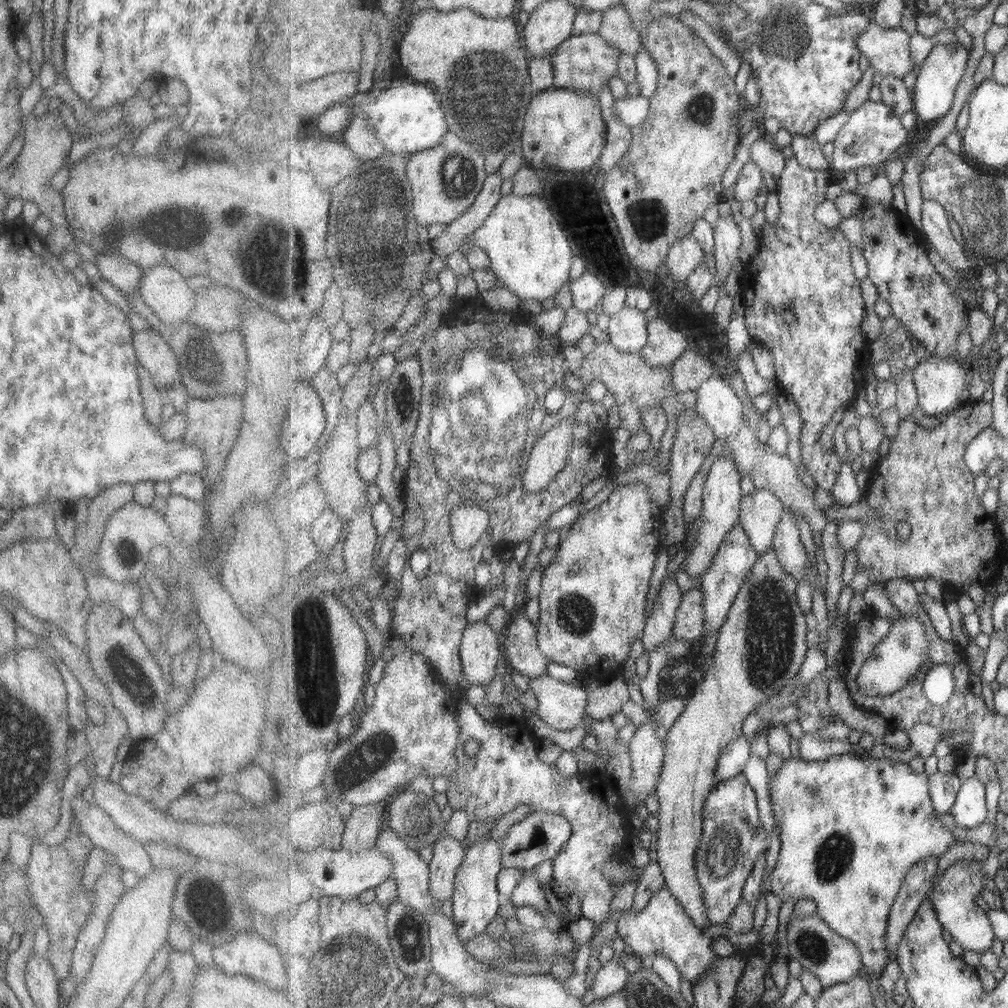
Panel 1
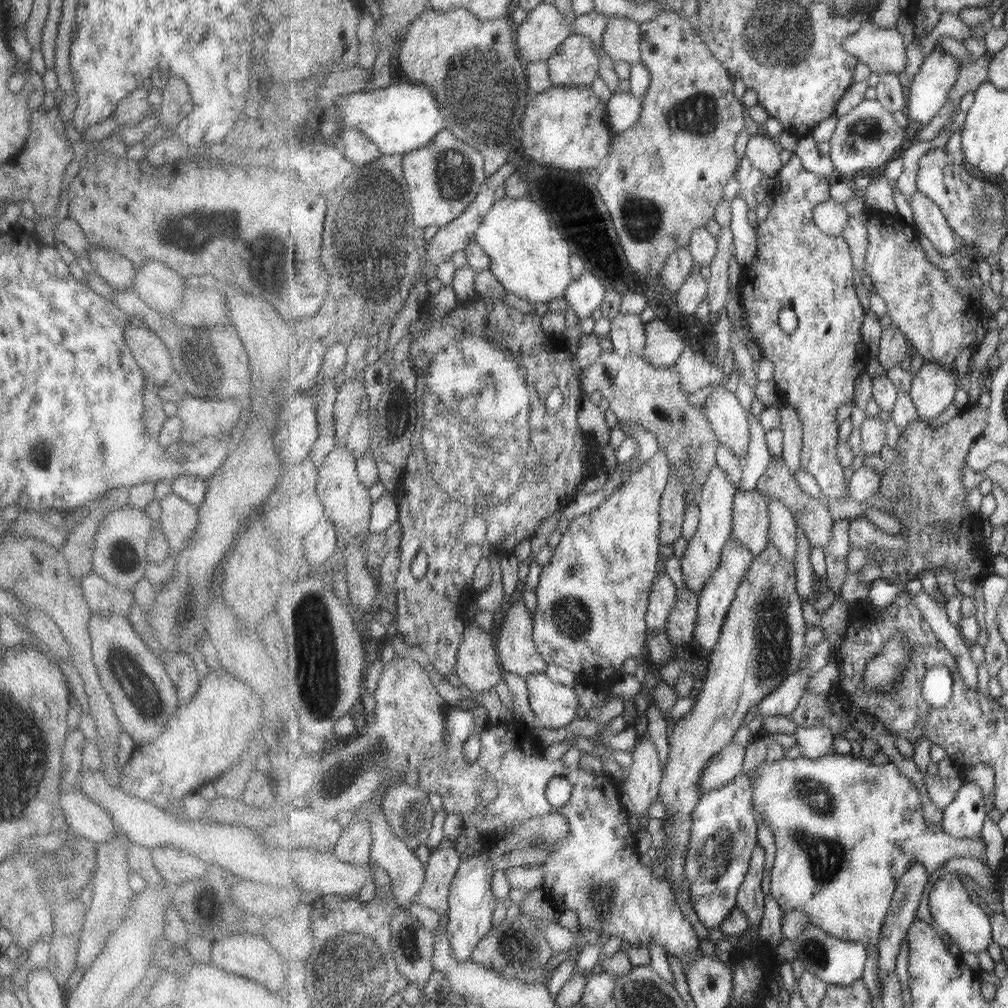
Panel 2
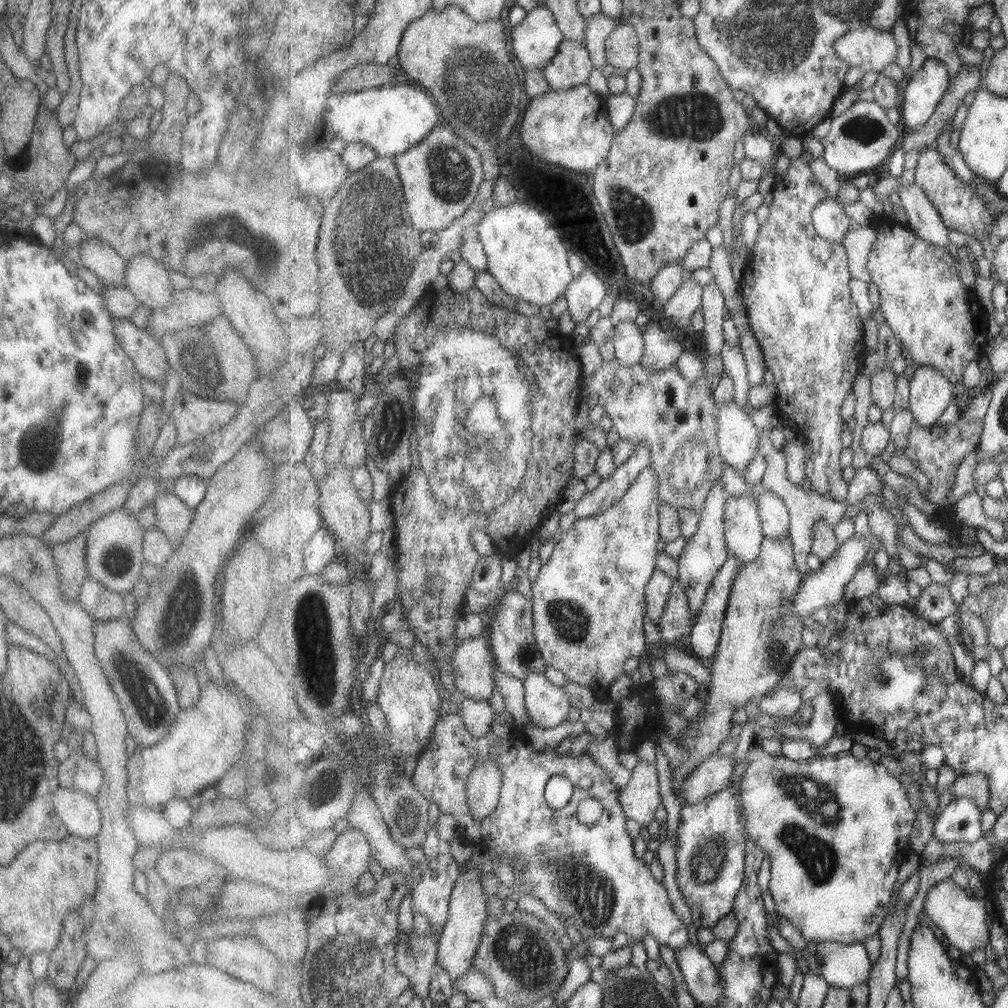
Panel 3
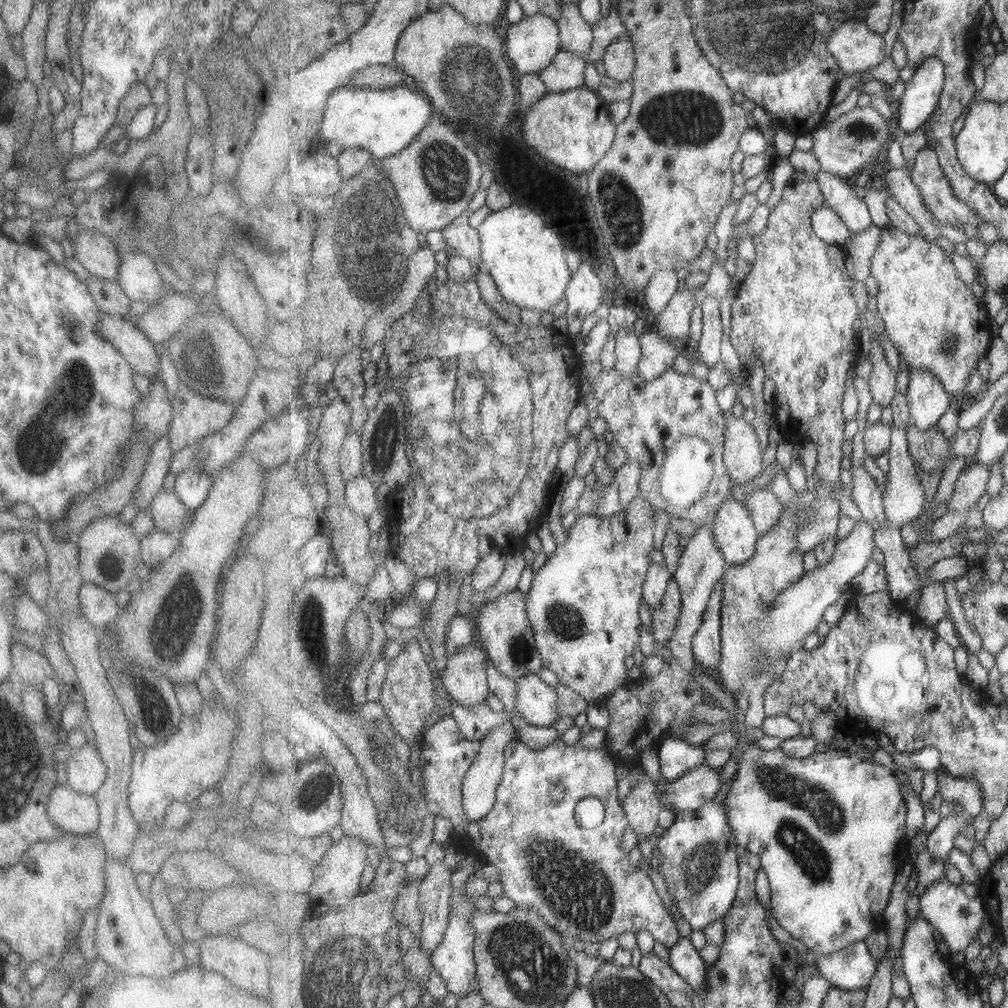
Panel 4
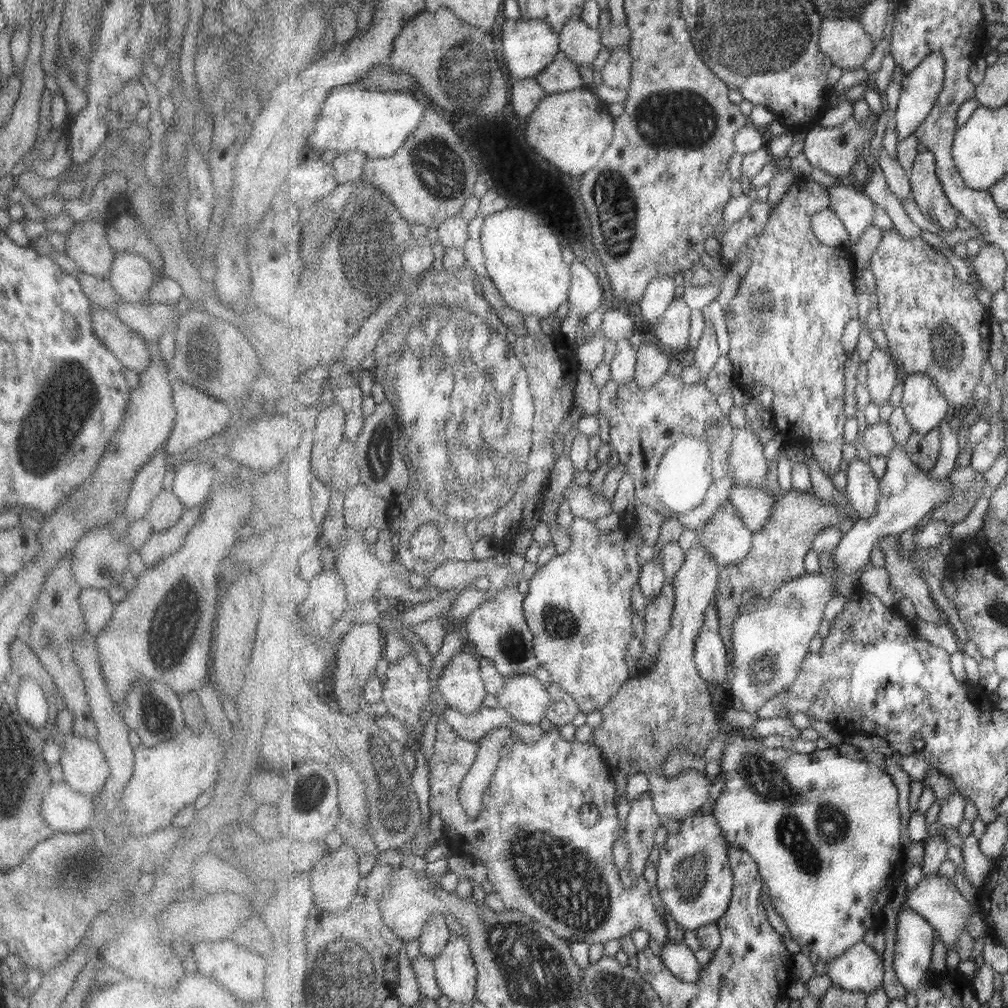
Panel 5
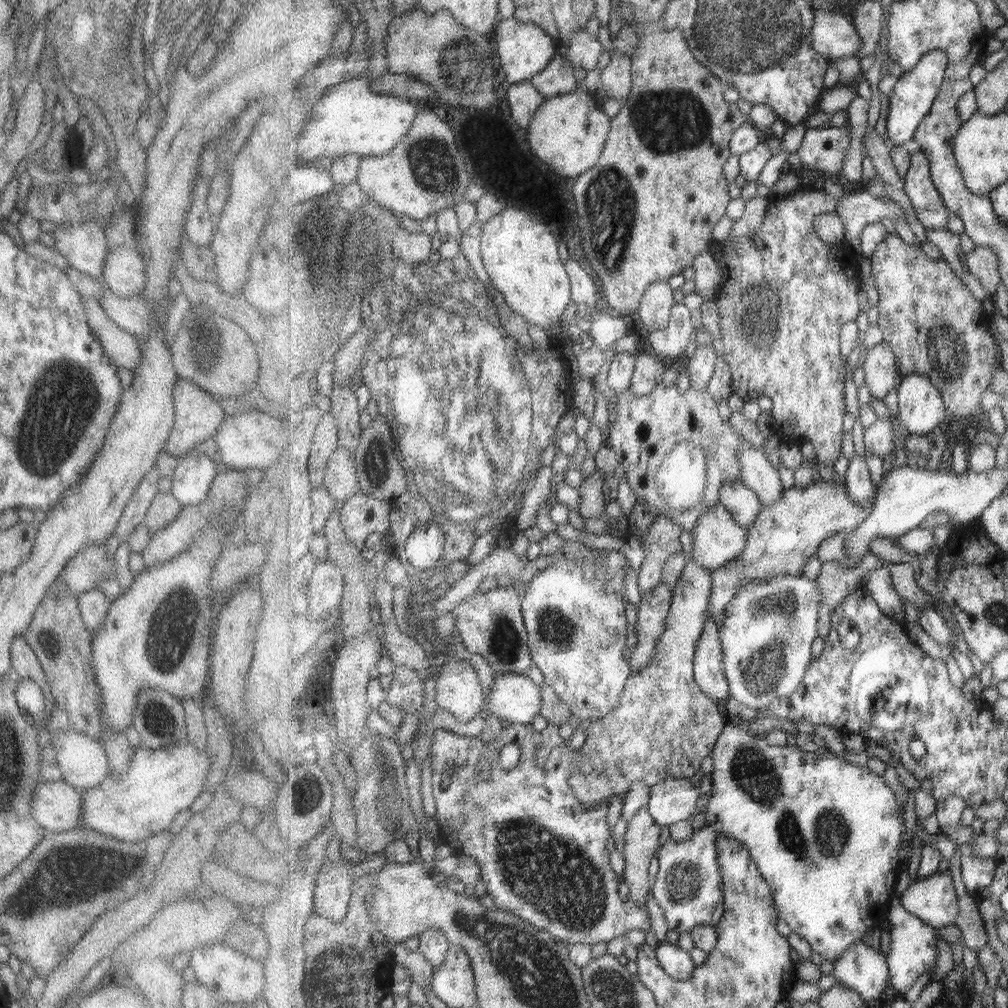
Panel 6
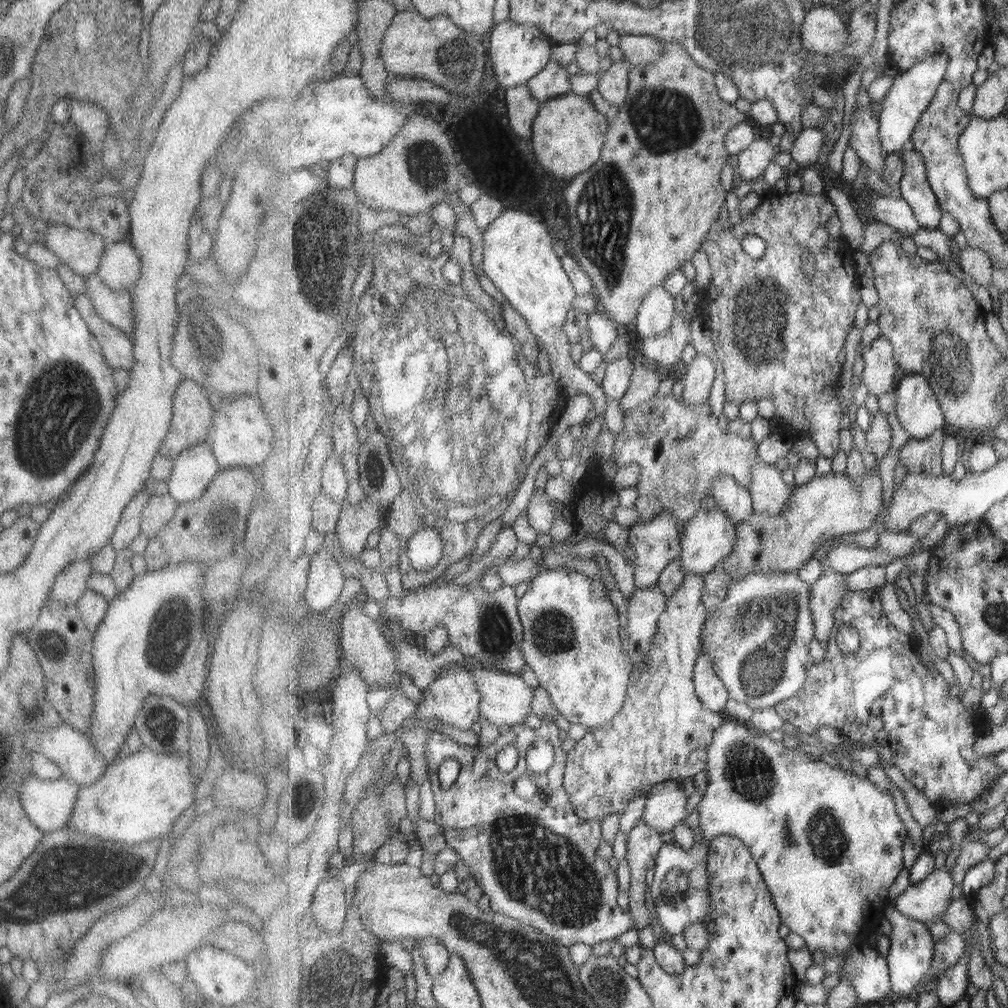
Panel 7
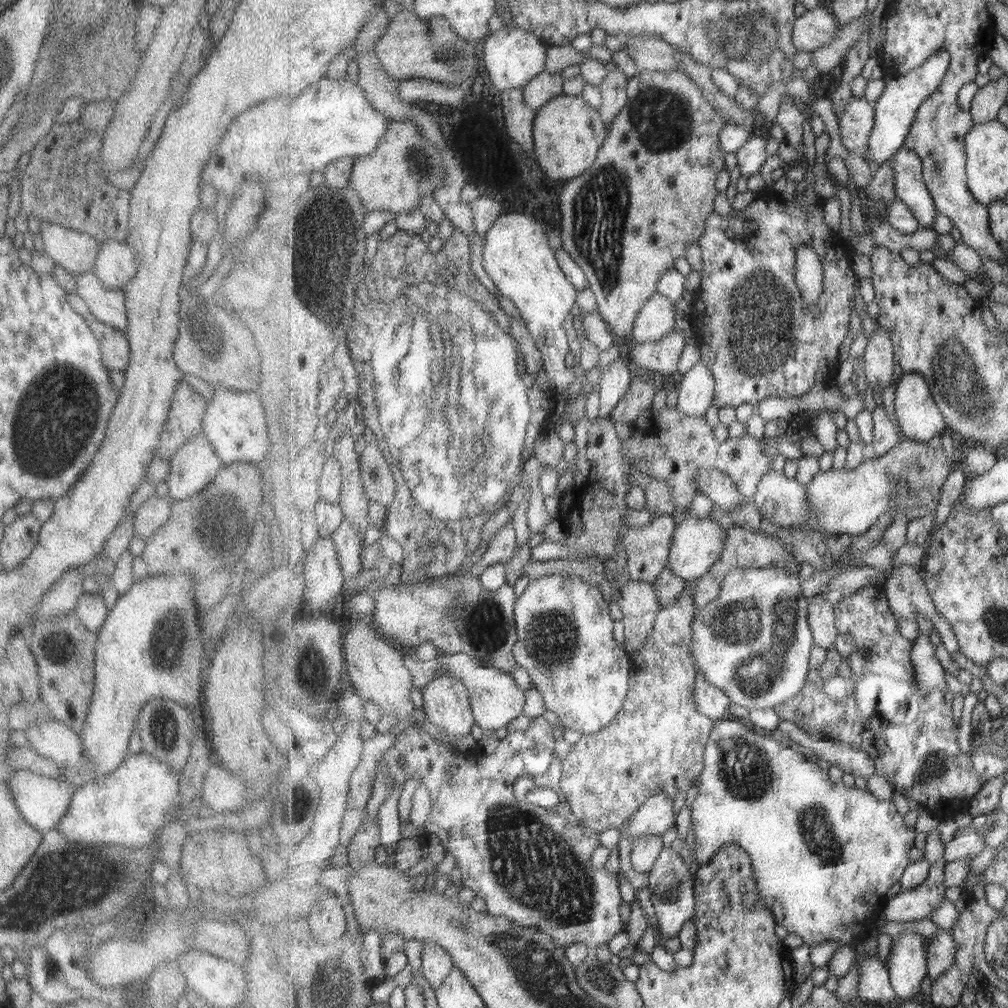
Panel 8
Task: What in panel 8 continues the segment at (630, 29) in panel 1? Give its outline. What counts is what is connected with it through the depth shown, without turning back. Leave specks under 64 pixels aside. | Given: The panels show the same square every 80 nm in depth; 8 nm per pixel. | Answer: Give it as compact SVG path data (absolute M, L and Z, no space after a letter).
M617 68L611 71L600 84L602 92L602 105L598 111L602 114L606 127L610 129L611 122L625 108L628 101L627 76Z

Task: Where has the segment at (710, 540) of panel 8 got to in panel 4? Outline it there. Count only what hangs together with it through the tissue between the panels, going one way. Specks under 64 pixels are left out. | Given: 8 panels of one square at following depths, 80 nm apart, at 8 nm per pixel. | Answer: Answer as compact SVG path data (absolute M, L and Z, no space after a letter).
M731 497L716 514L713 534L730 566L749 562L755 556L757 541L761 536L744 501Z

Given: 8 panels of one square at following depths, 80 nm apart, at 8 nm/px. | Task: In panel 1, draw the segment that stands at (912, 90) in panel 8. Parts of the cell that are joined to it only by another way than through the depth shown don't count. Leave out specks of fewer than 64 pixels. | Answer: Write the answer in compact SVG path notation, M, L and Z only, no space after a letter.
M959 43L949 45L936 44L927 60L920 66L917 79L914 86L914 112L923 120L940 119L950 112L954 105L954 100L958 90L959 83L965 68L967 68L969 52L965 46Z

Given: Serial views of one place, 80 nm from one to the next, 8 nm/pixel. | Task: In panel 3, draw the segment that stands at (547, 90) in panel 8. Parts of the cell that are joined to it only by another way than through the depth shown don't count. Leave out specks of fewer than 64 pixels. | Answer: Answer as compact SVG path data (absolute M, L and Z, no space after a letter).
M565 40L559 54L543 69L552 89L570 89L587 85L595 66L585 42Z

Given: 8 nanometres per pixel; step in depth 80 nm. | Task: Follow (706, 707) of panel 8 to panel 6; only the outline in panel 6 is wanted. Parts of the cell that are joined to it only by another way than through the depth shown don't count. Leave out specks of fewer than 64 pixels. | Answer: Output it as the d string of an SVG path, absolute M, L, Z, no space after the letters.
M709 614L705 631L697 643L694 676L699 687L715 703L730 697L730 685L725 675L723 643L719 639L719 623Z

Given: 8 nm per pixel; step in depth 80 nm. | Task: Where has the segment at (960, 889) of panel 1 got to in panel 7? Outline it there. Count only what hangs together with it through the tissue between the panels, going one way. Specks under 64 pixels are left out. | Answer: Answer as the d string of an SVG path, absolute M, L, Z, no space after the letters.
M942 867L935 869L923 882L909 884L893 901L908 918L925 924L939 922L953 901L953 888L955 881L950 870Z

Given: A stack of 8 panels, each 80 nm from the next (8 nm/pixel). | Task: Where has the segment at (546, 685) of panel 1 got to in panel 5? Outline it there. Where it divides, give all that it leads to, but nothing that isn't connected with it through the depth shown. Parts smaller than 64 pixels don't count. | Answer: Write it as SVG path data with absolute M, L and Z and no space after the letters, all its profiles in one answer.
M529 674L508 678L505 689L495 697L498 707L521 723L541 722L551 706L551 692L537 676Z

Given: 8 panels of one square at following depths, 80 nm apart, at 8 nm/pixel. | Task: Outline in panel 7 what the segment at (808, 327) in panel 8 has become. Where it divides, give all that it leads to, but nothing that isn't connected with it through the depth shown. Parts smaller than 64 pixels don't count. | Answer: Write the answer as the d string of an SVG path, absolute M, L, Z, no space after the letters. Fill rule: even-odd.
M767 188L765 200L757 208L751 223L749 218L740 224L734 220L732 227L725 228L725 222L718 220L702 246L712 264L712 284L709 283L704 324L710 331L716 356L724 370L725 402L742 405L761 399L774 400L777 405L775 417L781 421L781 428L789 428L795 434L807 430L813 443L819 446L820 454L830 459L841 450L839 436L843 430L841 418L845 413L836 394L843 370L839 352L854 326L857 306L862 303L855 250L842 237L836 239L827 232L827 222L838 214L835 203L836 200L823 192L815 196L803 191L780 194ZM749 235L756 235L766 244L765 254L759 259L751 258L741 248L741 240ZM805 253L815 257L814 274L804 271L802 260Z

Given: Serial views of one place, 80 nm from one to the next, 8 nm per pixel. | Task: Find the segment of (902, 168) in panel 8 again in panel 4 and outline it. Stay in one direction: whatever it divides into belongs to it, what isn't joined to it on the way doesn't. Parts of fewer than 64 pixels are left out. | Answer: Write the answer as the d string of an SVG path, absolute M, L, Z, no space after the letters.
M926 146L921 150L914 166L912 180L921 189L925 205L935 220L958 229L962 229L963 224L975 227L983 222L971 207L955 197L953 187L947 174L943 173L939 156L933 148Z

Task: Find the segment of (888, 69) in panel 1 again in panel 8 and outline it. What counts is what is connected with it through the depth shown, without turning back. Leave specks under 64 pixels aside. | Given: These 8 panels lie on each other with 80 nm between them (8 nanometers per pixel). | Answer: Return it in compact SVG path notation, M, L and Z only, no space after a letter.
M817 7L805 12L794 22L792 38L797 50L813 52L834 41L841 28L838 18L827 8Z

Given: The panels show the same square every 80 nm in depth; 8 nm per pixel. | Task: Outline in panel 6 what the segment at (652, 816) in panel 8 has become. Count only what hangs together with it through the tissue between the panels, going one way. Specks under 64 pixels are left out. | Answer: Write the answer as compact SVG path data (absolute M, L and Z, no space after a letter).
M670 777L650 788L648 807L657 824L671 826L698 812L699 790L689 778Z

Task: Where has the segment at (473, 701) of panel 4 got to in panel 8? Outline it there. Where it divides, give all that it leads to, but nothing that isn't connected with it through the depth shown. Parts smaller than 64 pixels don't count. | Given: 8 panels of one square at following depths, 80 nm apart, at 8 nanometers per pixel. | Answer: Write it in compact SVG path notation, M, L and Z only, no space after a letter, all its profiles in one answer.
M439 676L423 690L426 720L453 736L465 736L476 724L471 697L461 679Z

